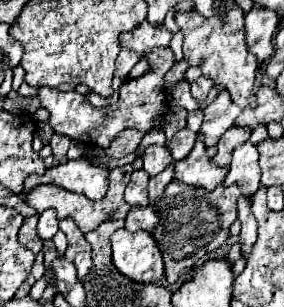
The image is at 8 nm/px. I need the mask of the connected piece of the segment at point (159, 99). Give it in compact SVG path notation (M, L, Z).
M153 47L145 53L145 59L149 61L149 69L145 75L137 77L137 79L127 79L121 85L121 97L115 105L97 109L93 107L87 97L79 95L77 91L57 91L51 87L39 87L37 97L41 101L41 107L49 111L49 125L53 127L55 133L61 133L65 137L71 137L73 141L81 141L87 145L97 145L107 149L109 143L117 137L119 131L135 127L143 133L147 133L151 129L151 123L155 119L155 115L159 111L163 111L163 101L165 101L165 83L163 77L165 73L171 69L175 57L173 51L169 47Z

